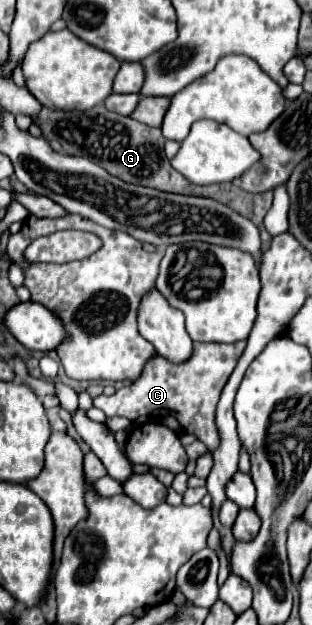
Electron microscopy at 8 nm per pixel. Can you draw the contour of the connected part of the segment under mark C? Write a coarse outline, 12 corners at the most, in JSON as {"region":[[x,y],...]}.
{"region":[[247,342],[152,358],[94,398],[106,416],[162,418],[216,450],[214,410]]}

